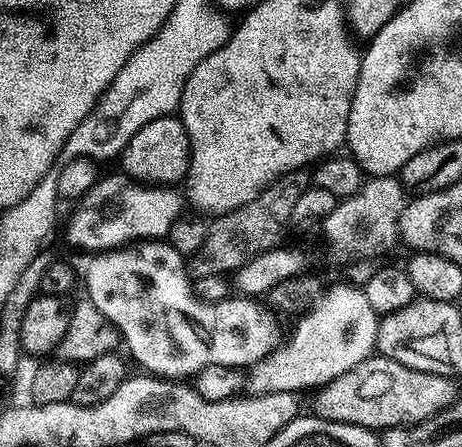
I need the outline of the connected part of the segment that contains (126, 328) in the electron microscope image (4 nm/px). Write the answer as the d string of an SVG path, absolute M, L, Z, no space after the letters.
M158 239L136 241L131 245L121 245L109 251L101 251L93 254L89 259L92 260L85 265L84 271L82 267L82 287L88 290L85 291L86 297L97 306L103 318L107 320L109 324L112 324L113 327L117 328L120 332L123 346L128 346L129 353L144 366L141 368L143 368L145 372L176 381L184 375L189 375L189 377L195 376L198 371L208 366L220 365L244 369L251 364L257 363L258 360L266 358L269 353L281 346L280 323L276 320L276 316L278 316L277 312L273 310L271 306L265 305L266 307L263 307L263 305L260 304L263 302L257 301L252 297L235 297L236 299L232 299L233 297L223 297L216 302L204 302L196 299L195 296L192 295L193 280L188 276L185 256L179 253L177 249L174 249L167 241Z

